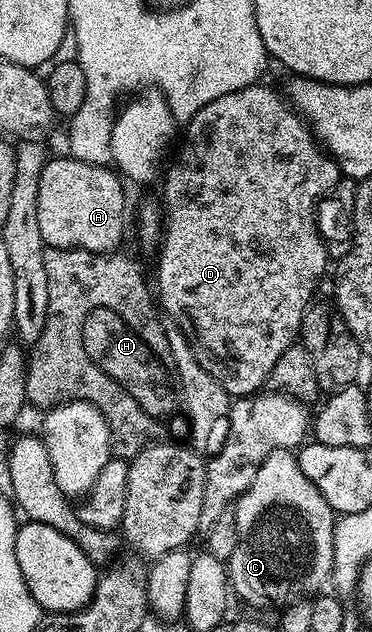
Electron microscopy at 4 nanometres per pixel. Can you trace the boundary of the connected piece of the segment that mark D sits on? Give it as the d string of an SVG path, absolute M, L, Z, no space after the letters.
M252 85L245 89L237 89L233 93L225 93L225 97L217 97L217 101L209 101L209 105L205 105L205 109L201 109L196 115L188 121L185 125L187 131L183 135L183 144L179 147L179 156L171 163L171 168L167 171L167 176L162 176L163 181L163 199L161 198L161 207L165 212L165 222L161 232L161 246L159 251L159 293L157 289L157 303L161 308L162 314L174 326L178 327L183 332L183 336L189 341L189 345L193 349L193 357L197 361L197 365L201 365L201 369L205 369L205 373L209 373L209 377L217 377L219 384L228 391L233 397L242 397L245 395L256 394L260 390L259 387L268 382L271 378L271 370L273 365L277 365L277 357L281 357L281 353L285 353L285 349L289 349L292 343L296 342L299 335L299 327L303 323L303 312L307 310L309 304L312 302L311 290L315 287L315 279L319 279L323 275L323 270L326 269L327 263L329 264L329 256L325 245L319 236L319 230L315 224L315 206L319 204L319 198L326 193L329 189L333 189L333 185L341 177L341 172L334 159L330 154L321 146L318 139L315 138L310 126L305 122L302 115L291 106L290 102L282 94L279 95L271 87L263 87L264 85Z

